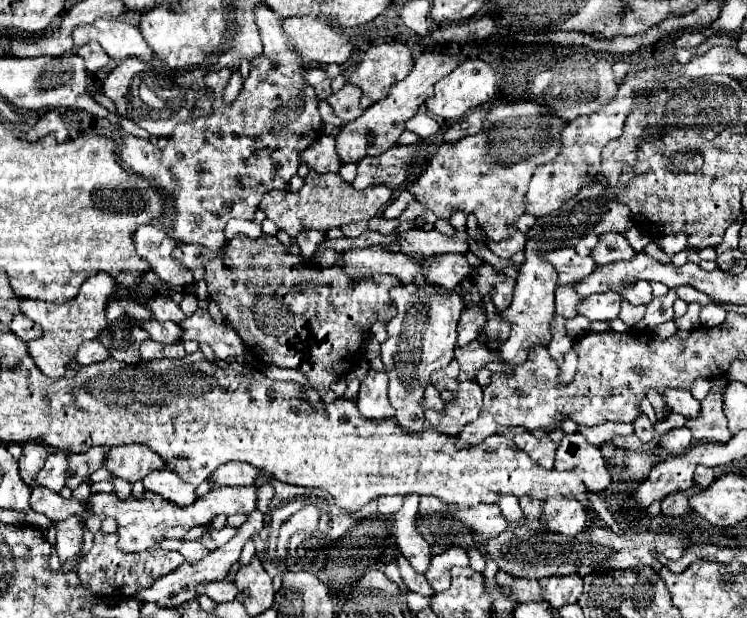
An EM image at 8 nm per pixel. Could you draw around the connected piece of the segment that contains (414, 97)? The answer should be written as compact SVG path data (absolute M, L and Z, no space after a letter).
M421 53L415 61L413 71L399 83L391 85L389 95L377 103L373 103L361 117L355 121L349 121L341 127L337 133L337 155L341 157L341 163L357 163L359 159L367 155L381 155L389 147L397 143L397 137L405 131L405 121L417 113L417 109L425 103L429 95L433 95L433 83L449 75L457 65L461 57L455 53Z

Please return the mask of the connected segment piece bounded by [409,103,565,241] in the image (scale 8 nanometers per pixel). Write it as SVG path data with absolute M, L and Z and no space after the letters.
M515 103L515 105L501 105L493 107L489 111L489 127L477 135L463 137L457 143L441 143L433 157L429 159L429 165L421 177L415 179L415 183L409 187L417 201L421 201L425 207L429 207L437 219L449 219L453 211L461 209L465 213L475 213L479 225L485 229L487 237L493 241L501 241L509 237L517 229L517 217L525 213L523 197L527 193L529 179L537 165L547 163L557 157L557 145L559 145L559 133L565 127L565 121L551 115L547 109L537 109L533 103Z

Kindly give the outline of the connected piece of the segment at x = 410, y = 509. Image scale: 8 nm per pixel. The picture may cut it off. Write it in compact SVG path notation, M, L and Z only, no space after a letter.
M405 495L401 509L393 517L393 527L399 551L411 563L411 567L415 567L417 573L425 573L431 561L431 551L429 543L417 529L417 517L419 517L419 495Z

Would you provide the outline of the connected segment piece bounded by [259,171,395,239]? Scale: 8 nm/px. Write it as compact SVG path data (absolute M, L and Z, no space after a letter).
M309 171L305 177L305 185L297 193L289 191L269 191L261 199L261 211L271 219L281 231L285 231L291 239L295 239L305 229L317 229L317 231L329 231L331 227L341 227L357 221L369 221L377 217L377 211L385 207L393 199L395 189L385 185L373 185L365 191L353 189L349 183L345 183L337 173L315 173Z

